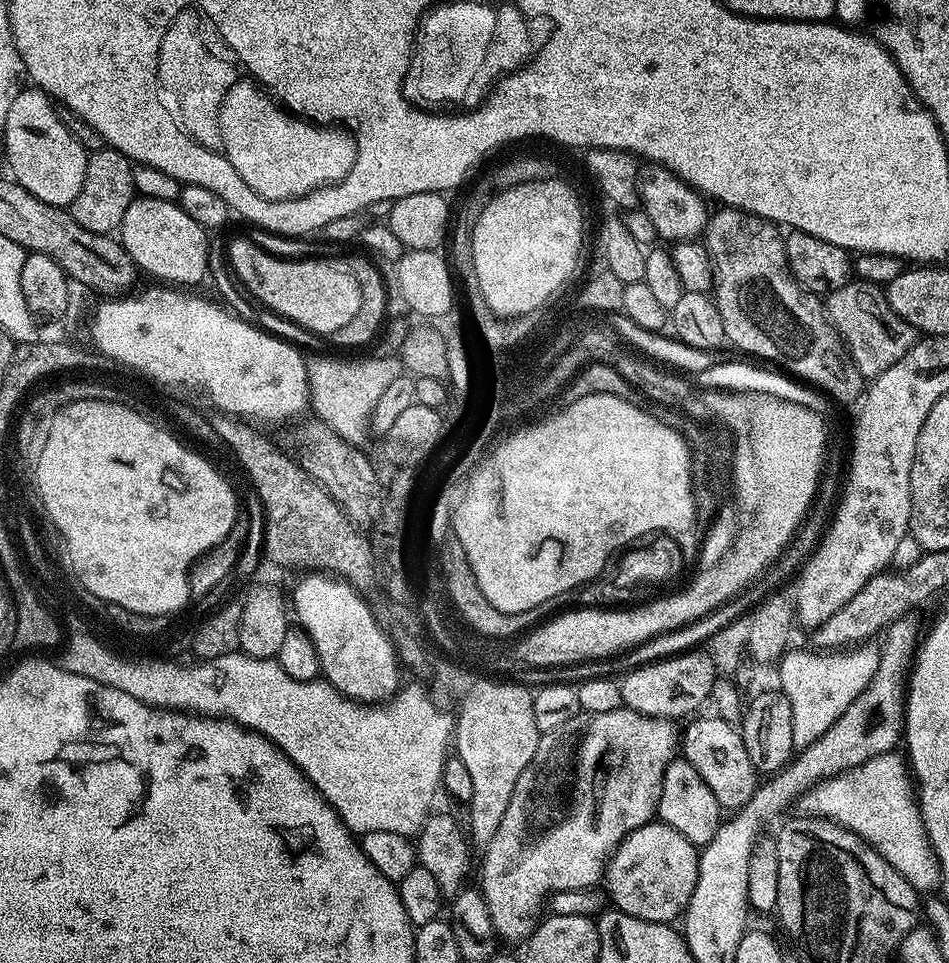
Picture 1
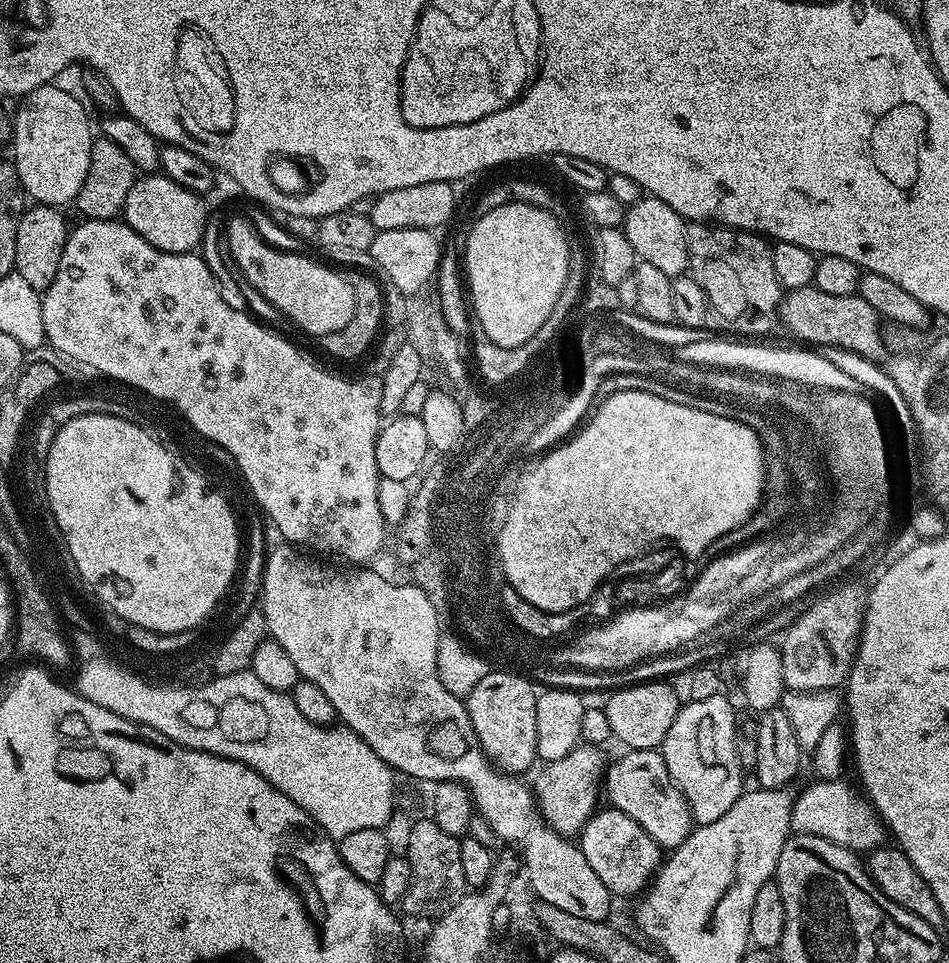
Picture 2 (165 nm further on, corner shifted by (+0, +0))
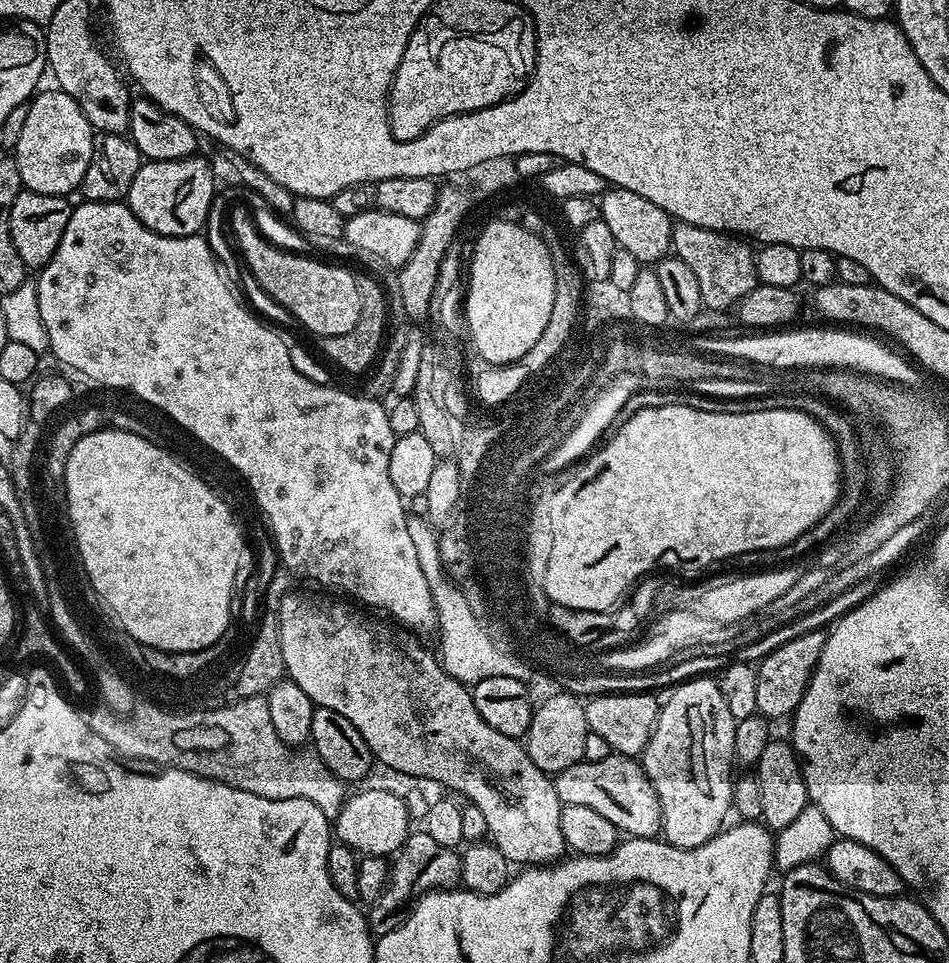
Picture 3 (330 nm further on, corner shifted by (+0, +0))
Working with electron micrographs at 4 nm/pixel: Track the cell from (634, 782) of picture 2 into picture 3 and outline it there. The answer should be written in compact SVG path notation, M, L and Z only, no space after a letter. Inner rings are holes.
M613 754L602 758L602 762L590 762L586 759L579 760L574 766L566 766L566 770L555 773L552 785L558 794L561 805L590 806L590 810L602 814L602 818L614 822L617 833L623 834L625 837L656 838L661 835L660 803L656 797L654 786L648 775L644 773L643 763L639 759Z

